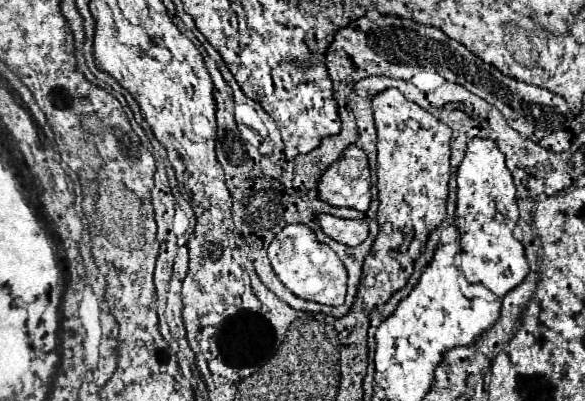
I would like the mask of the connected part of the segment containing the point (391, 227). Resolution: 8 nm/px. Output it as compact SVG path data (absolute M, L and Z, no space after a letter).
M399 89L379 93L373 99L373 113L378 137L377 221L381 229L373 243L373 251L365 257L363 283L357 287L353 307L337 321L333 317L333 329L337 329L337 353L351 353L353 345L367 341L367 323L373 307L382 305L397 289L407 285L417 253L421 253L429 233L445 219L445 201L449 193L451 129L417 103L407 101Z

